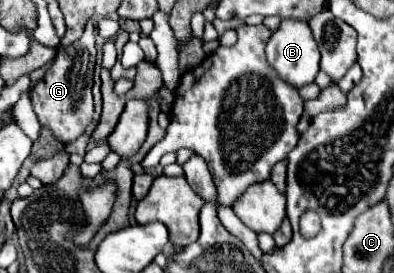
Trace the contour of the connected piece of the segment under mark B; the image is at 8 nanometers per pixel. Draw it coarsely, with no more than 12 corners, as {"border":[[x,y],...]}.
{"border":[[281,21],[265,47],[293,87],[315,81],[319,47],[309,21]]}

